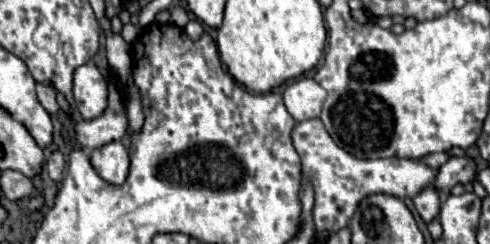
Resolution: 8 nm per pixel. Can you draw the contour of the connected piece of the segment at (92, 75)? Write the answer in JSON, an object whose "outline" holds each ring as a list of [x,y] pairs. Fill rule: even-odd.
{"outline":[[[88,62],[74,72],[74,100],[84,120],[98,118],[106,108],[108,88],[100,70]]]}

